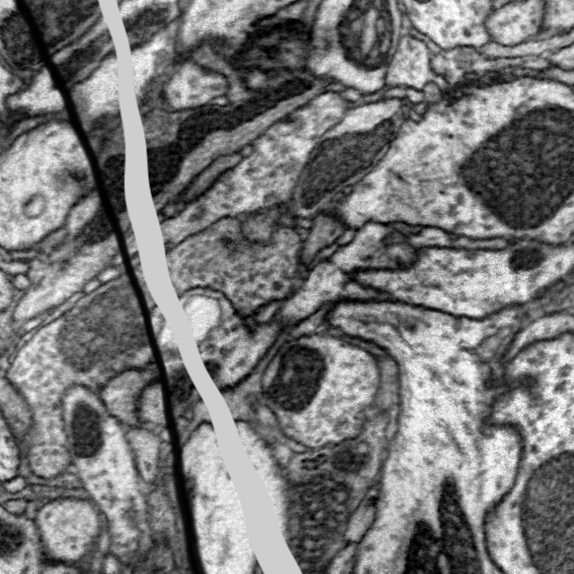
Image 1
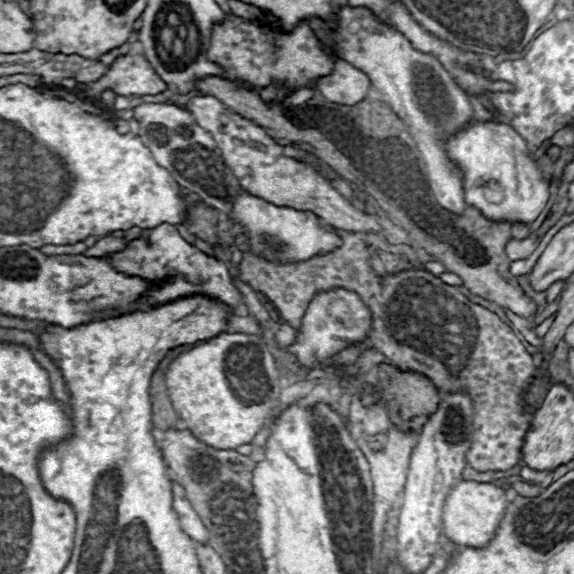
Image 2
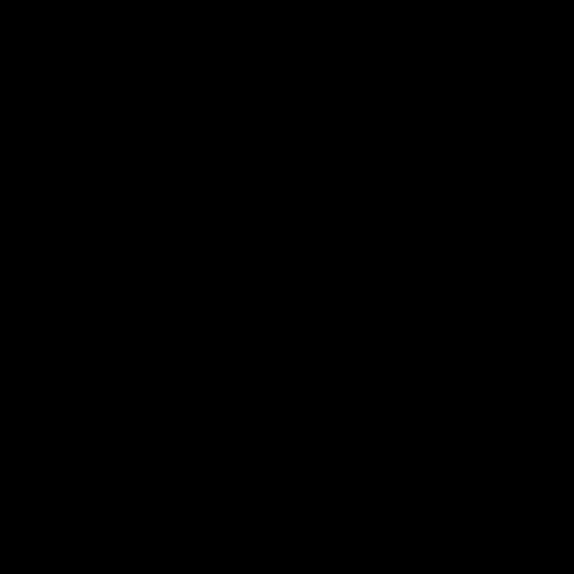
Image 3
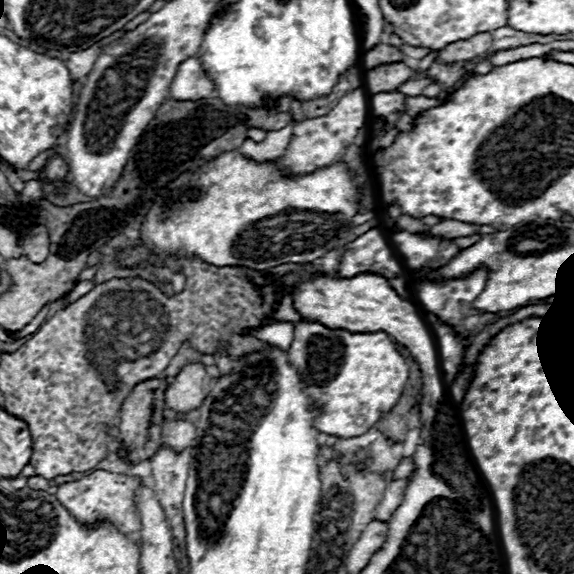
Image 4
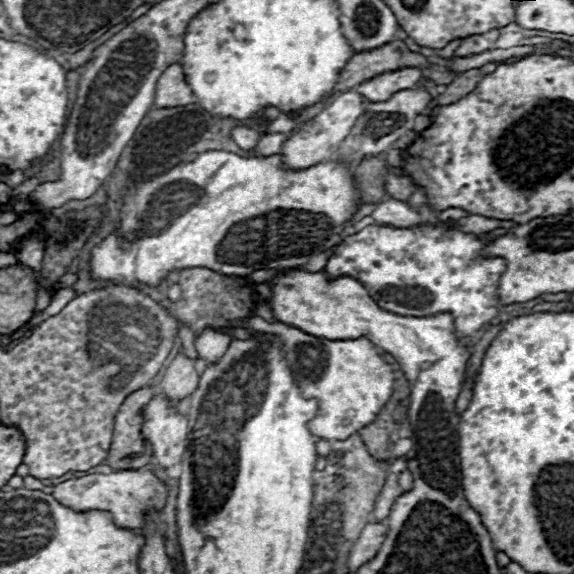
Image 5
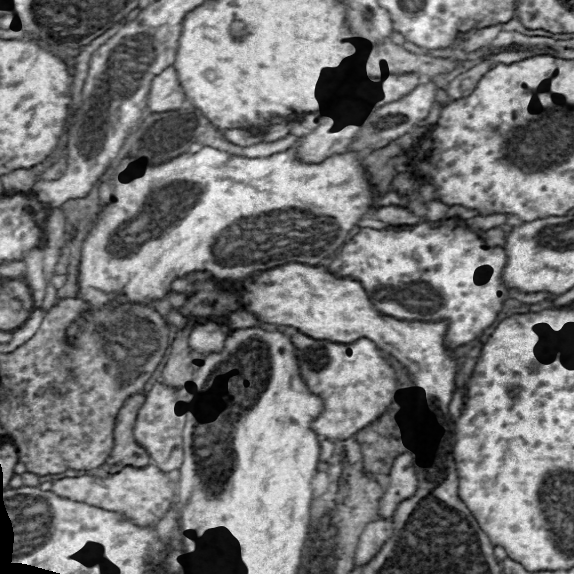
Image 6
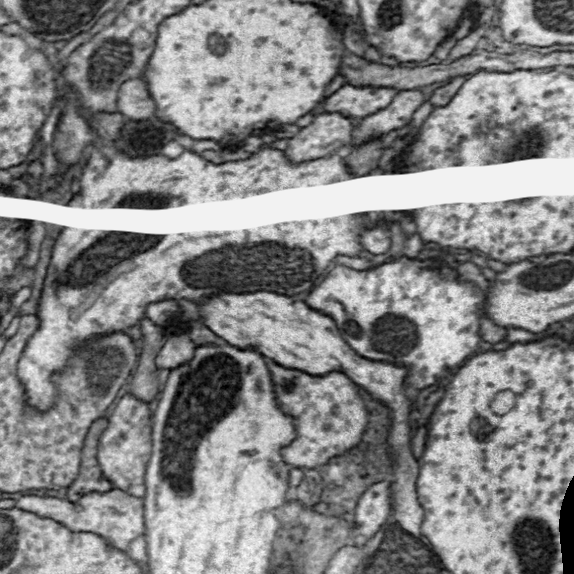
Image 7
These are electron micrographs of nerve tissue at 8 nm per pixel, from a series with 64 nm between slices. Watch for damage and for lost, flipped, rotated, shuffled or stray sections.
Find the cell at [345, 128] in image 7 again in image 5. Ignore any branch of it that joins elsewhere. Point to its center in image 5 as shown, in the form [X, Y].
[318, 141]

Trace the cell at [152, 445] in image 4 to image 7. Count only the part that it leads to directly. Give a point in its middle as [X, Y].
[90, 480]

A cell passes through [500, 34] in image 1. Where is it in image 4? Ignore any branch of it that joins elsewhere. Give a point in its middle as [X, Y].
[552, 0]

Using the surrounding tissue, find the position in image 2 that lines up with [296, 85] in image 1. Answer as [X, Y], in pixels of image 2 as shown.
[241, 86]

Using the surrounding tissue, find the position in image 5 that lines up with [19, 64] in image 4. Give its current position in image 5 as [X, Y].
[13, 65]

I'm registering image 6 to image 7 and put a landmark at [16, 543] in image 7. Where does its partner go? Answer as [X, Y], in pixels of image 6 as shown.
[52, 522]

